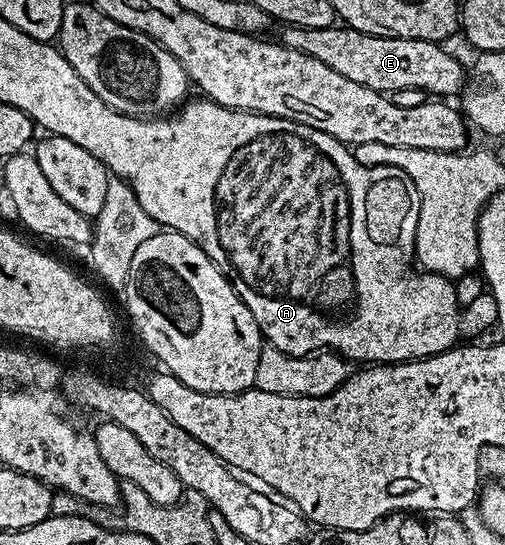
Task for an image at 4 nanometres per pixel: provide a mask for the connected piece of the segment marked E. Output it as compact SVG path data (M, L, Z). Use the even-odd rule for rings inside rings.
M288 25L283 30L278 39L284 46L306 53L322 61L322 65L330 65L334 73L342 73L342 77L358 81L358 85L366 85L366 89L385 93L398 89L422 89L432 97L452 97L448 95L456 94L459 96L465 90L463 65L450 52L443 51L440 43L432 43L428 39L382 37L362 33L347 25L330 27Z

